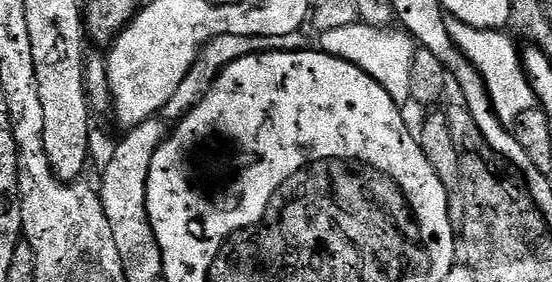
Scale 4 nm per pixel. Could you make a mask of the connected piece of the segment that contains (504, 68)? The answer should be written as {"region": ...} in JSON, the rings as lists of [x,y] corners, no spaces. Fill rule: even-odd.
{"region":[[[450,16],[446,17],[445,25],[457,48],[481,74],[496,116],[506,126],[511,126],[519,114],[536,107],[536,96],[525,74],[520,51],[517,52],[511,45],[506,44],[501,36],[503,34],[498,29],[467,26],[466,23],[459,22],[458,19]]]}

